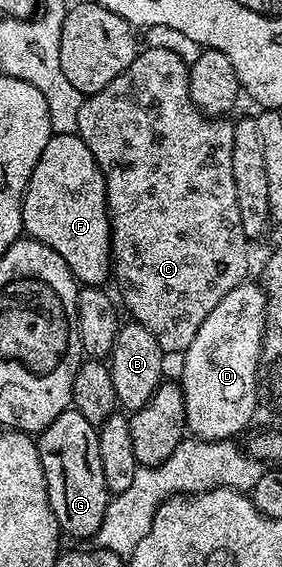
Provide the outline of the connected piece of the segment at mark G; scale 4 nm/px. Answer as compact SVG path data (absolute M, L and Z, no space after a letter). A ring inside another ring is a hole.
M68 408L51 422L37 439L39 456L46 473L46 487L50 507L57 517L60 530L77 539L94 538L104 520L105 509L110 502L110 492L104 479L104 466L101 465L98 428Z

